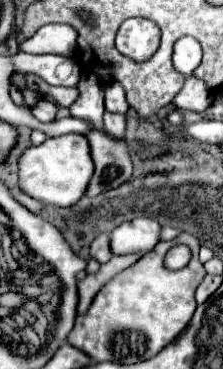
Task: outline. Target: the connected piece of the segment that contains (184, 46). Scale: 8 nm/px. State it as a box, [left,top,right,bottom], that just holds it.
[172,37,202,75]

